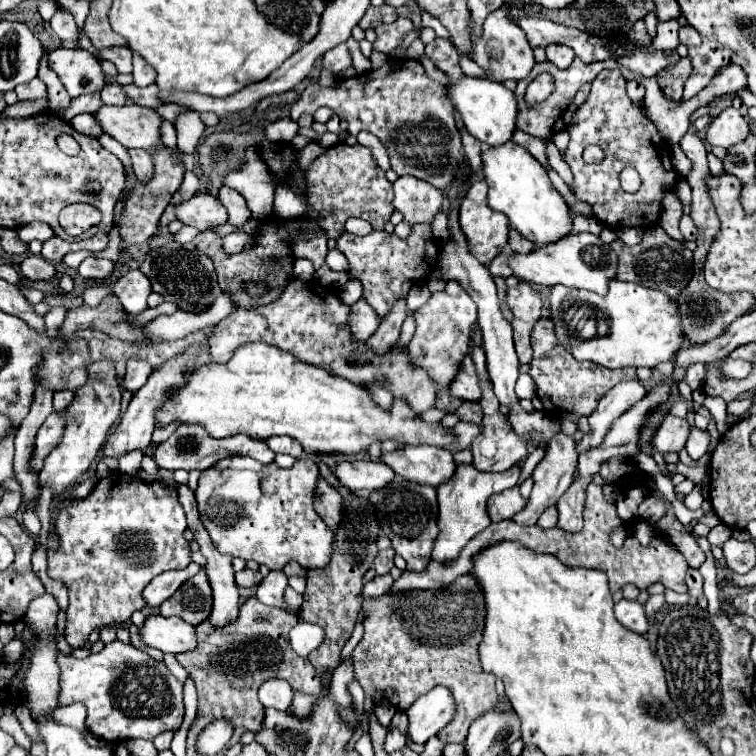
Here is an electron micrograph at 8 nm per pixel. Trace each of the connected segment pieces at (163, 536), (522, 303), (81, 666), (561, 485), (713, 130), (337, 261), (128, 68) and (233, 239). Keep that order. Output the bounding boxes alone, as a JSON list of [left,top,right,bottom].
[[48,474,190,648],[508,282,542,364],[56,640,182,742],[514,432,578,526],[706,108,750,148],[326,250,348,272],[98,46,132,74],[222,232,248,254]]

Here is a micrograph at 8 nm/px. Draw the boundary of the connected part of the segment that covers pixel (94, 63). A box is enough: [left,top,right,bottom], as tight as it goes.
[48,48,106,98]

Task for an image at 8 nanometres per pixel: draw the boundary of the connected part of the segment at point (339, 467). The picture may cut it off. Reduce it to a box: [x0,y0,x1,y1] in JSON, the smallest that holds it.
[334,460,394,490]

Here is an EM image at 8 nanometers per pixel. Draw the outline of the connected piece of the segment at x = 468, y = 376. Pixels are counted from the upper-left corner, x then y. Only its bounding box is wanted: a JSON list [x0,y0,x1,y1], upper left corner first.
[446,356,480,402]

